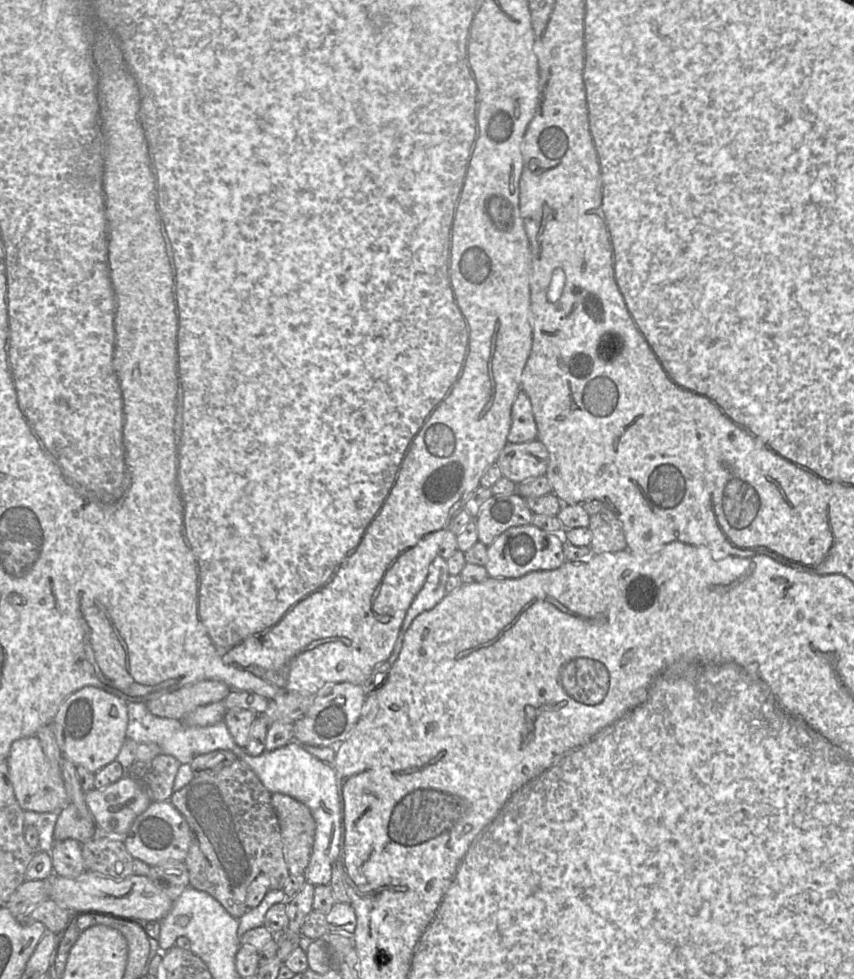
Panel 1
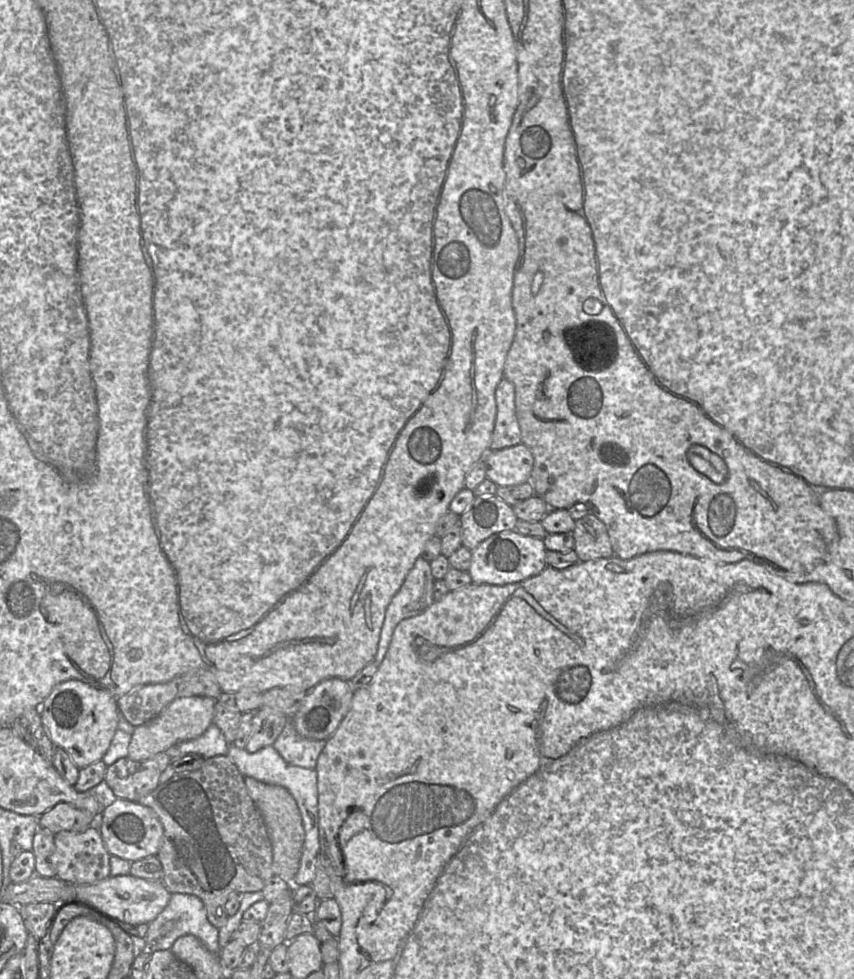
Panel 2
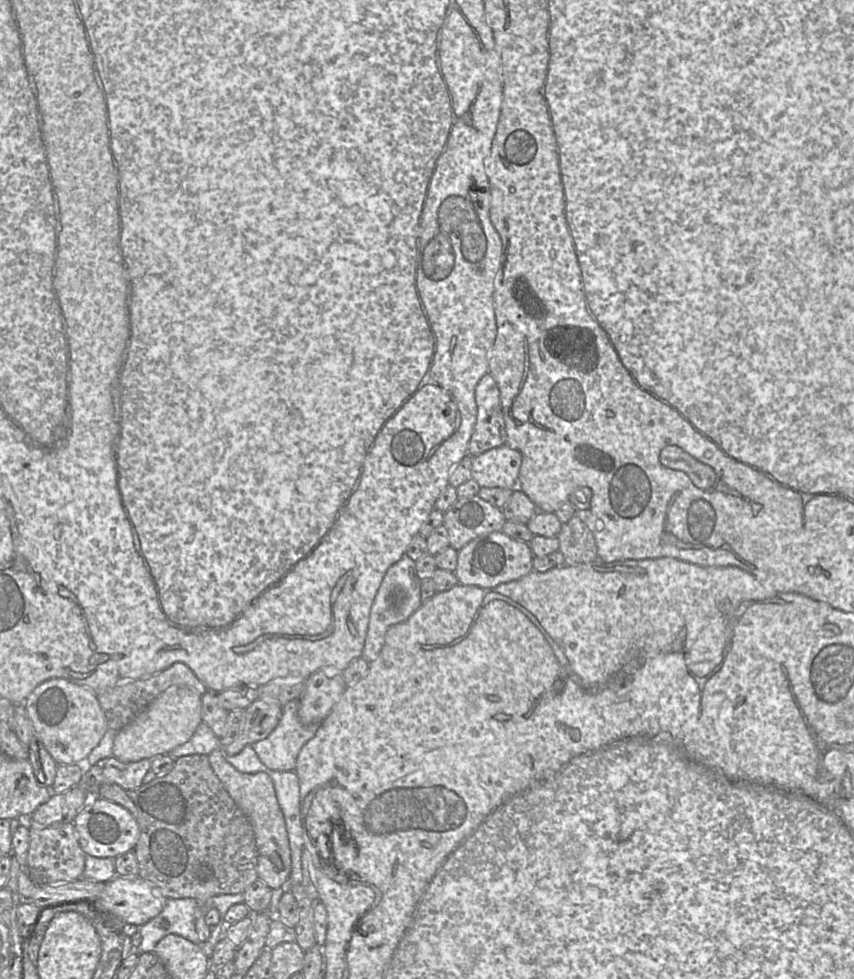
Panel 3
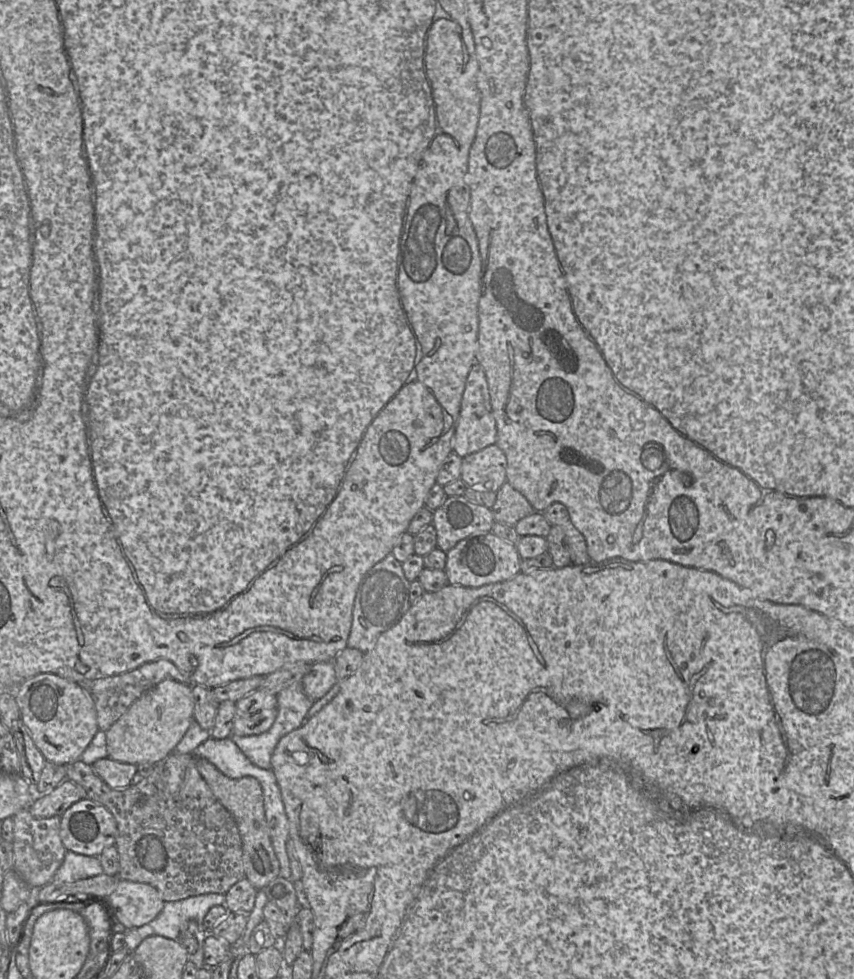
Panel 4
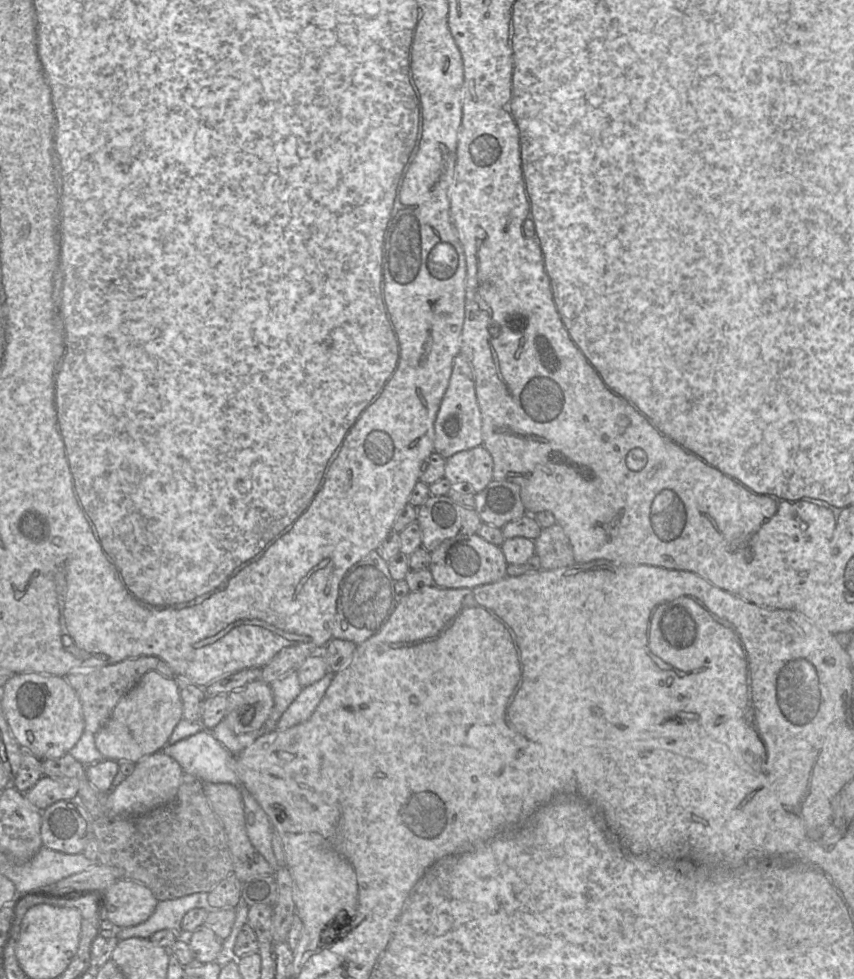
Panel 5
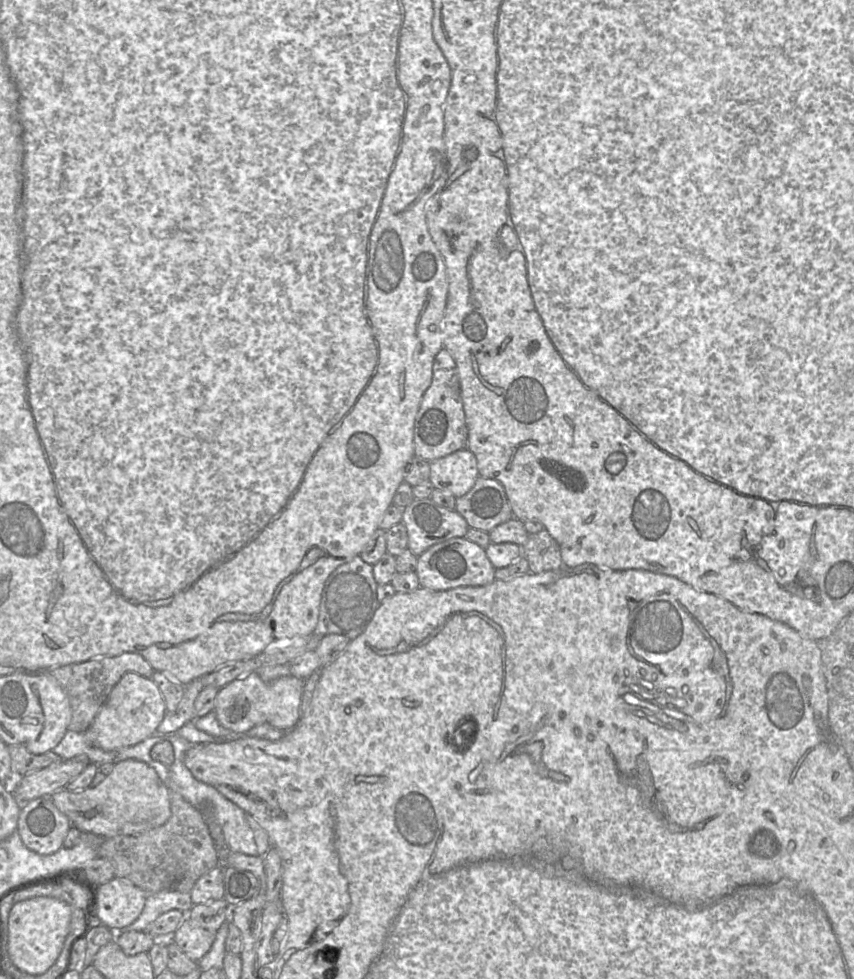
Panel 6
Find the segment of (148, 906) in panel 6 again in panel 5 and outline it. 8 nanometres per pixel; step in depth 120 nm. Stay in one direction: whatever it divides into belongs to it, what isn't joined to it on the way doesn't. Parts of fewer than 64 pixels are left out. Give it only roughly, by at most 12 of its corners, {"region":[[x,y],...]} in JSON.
{"region":[[208,893],[158,901],[145,922],[117,937],[149,938],[160,930],[180,930],[184,915],[209,908]]}

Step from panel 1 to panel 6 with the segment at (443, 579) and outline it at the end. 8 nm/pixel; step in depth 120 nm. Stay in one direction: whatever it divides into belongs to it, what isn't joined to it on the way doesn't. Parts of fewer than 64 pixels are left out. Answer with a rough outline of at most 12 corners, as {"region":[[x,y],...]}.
{"region":[[355,556],[325,582],[315,633],[360,635],[380,604]]}

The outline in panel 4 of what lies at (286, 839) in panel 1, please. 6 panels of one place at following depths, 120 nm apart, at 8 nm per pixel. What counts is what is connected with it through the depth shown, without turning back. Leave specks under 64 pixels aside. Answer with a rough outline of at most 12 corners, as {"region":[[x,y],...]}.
{"region":[[205,758],[197,769],[234,817],[245,878],[263,889],[280,874],[253,776],[232,779]]}

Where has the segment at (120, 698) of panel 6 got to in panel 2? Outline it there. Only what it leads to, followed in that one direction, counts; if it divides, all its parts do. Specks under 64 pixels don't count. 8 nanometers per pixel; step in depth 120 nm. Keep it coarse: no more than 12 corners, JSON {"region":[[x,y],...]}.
{"region":[[175,699],[134,729],[127,757],[147,760],[200,736],[217,700]]}

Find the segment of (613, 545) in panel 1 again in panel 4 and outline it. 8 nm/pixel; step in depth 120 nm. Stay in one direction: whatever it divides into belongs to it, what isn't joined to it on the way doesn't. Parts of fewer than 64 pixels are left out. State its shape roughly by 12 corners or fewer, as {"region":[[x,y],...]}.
{"region":[[570,520],[546,540],[553,567],[589,563],[586,540]]}

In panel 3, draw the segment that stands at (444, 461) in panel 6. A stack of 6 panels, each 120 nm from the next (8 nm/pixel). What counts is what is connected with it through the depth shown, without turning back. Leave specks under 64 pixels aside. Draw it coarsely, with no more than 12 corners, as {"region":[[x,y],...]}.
{"region":[[502,445],[473,457],[482,488],[518,488],[521,453]]}

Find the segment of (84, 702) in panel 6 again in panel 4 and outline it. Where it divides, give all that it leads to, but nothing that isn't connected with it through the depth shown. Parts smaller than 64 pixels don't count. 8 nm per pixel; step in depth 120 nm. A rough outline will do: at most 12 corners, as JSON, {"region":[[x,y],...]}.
{"region":[[168,660],[82,684],[107,731],[147,690],[166,679],[190,686]]}

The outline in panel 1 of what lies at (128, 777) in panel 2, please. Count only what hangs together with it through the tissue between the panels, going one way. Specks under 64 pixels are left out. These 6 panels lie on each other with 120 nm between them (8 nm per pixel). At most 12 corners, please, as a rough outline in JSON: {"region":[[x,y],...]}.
{"region":[[161,752],[136,760],[127,775],[152,802],[170,799],[181,763]]}

